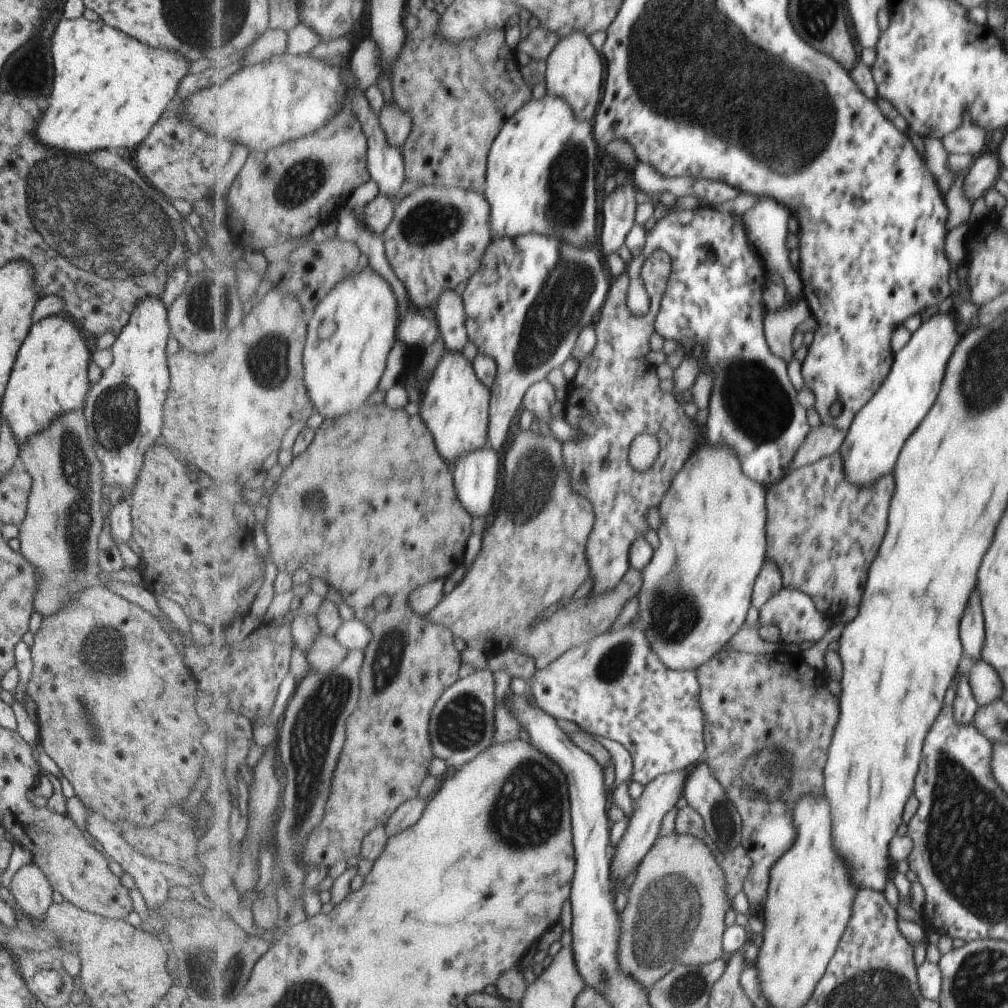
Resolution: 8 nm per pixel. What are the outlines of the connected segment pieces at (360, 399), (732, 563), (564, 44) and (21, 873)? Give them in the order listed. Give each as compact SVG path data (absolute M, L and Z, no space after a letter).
M369 264L338 282L316 306L304 348L305 382L325 418L357 411L379 388L401 321L396 290Z
M703 440L690 460L681 470L681 474L675 476L671 482L663 502L659 508L661 524L658 529L660 546L653 556L649 566L643 572L643 584L638 593L639 602L639 626L645 630L649 641L652 643L653 651L656 652L660 660L671 670L685 672L685 670L698 670L701 666L709 663L722 649L725 649L727 642L735 636L736 632L745 627L745 616L747 610L752 606L753 592L755 590L757 578L768 559L768 492L767 488L741 470L741 460L737 452L731 446L713 446Z
M575 29L571 34L561 37L558 45L552 50L547 69L547 92L563 97L574 110L577 118L591 120L595 112L599 110L601 90L603 90L603 78L606 78L605 66L591 44L589 37L581 30Z
M27 864L13 874L9 886L19 912L29 923L35 924L43 918L45 910L52 904L52 890L49 882L35 864Z

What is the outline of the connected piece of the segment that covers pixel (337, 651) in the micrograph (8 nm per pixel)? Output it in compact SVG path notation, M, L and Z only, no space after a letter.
M320 634L311 644L305 654L307 662L313 671L328 671L339 666L347 658L349 650L335 636Z

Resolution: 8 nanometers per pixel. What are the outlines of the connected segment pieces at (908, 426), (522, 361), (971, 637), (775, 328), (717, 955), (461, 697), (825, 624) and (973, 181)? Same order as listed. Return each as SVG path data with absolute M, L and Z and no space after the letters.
M930 316L910 334L905 346L893 358L888 377L877 390L876 397L857 414L847 433L847 440L841 446L845 476L851 484L869 486L883 474L891 472L901 444L936 401L947 358L953 354L953 348L962 337L957 323L957 316Z
M527 233L519 235L518 237L510 237L505 235L504 237L495 235L492 237L492 241L489 243L488 249L485 251L484 260L482 261L481 268L473 275L472 281L469 282L469 286L463 291L463 298L467 313L466 327L468 328L468 335L476 346L478 352L487 353L492 356L498 362L498 373L492 386L492 400L491 400L491 424L490 424L490 442L488 446L493 447L495 450L501 450L505 440L507 440L507 434L509 434L509 428L511 428L511 422L513 418L517 416L519 408L524 404L525 393L528 392L529 387L540 380L543 380L549 376L549 373L553 369L563 368L565 362L569 360L569 357L573 356L576 350L576 344L580 337L581 331L591 324L595 324L595 321L599 318L599 314L602 311L605 301L608 300L607 294L609 294L609 288L612 288L609 278L607 278L607 272L603 268L603 262L601 256L597 256L602 253L599 245L574 245L573 243L561 240L555 235L547 233Z
M973 594L973 602L969 602L969 612L961 620L959 636L961 646L964 647L965 656L971 660L980 660L981 648L983 648L983 620L979 610L979 598Z
M804 298L801 302L791 303L788 307L767 314L765 331L769 347L776 356L783 358L788 366L793 360L793 340L797 328L809 317L814 316Z
M676 832L657 839L627 890L627 900L626 907L621 913L623 930L618 961L623 972L633 978L645 991L650 991L657 985L657 982L669 974L677 963L705 966L726 957L723 932L727 929L725 918L727 912L733 908L733 900L728 894L726 872L703 839Z
M485 667L461 678L443 693L432 708L428 726L435 757L459 770L495 743L496 690L496 678L489 668Z
M783 587L781 592L777 592L759 610L756 624L759 629L763 626L776 625L782 631L783 643L799 645L807 641L817 643L831 629L830 622L831 620L819 612L814 601L805 592Z
M982 154L974 158L974 164L963 178L963 196L967 200L977 200L994 185L995 178L1001 170L999 158L992 154Z

